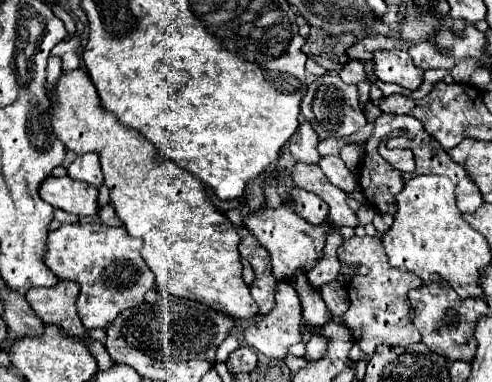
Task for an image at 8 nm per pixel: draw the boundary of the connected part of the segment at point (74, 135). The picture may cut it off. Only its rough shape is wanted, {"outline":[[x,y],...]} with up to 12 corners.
{"outline":[[62,72],[54,134],[100,154],[156,288],[234,320],[258,306],[204,184]]}

